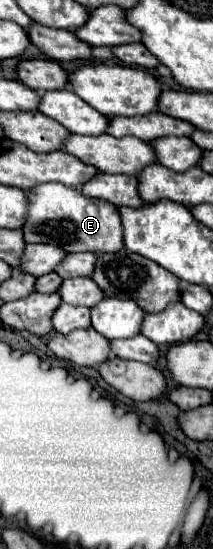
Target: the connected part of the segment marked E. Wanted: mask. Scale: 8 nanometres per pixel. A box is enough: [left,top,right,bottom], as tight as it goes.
[24,183,124,253]

